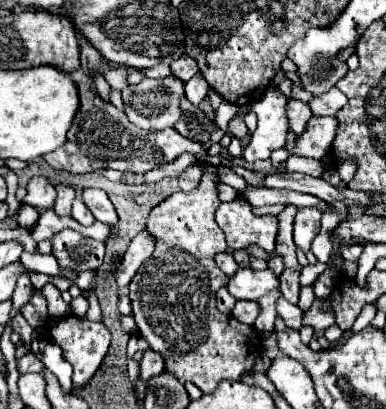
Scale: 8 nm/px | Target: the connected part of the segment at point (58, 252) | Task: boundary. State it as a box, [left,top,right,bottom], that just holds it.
[50,231,104,271]

